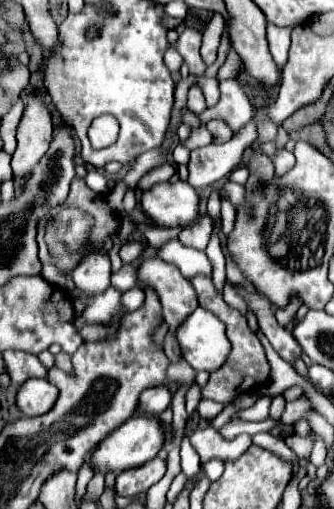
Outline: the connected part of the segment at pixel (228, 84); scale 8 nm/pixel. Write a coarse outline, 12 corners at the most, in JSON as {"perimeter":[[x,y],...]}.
{"perimeter":[[236,79],[220,81],[220,103],[199,115],[202,123],[226,119],[238,131],[254,107]]}

